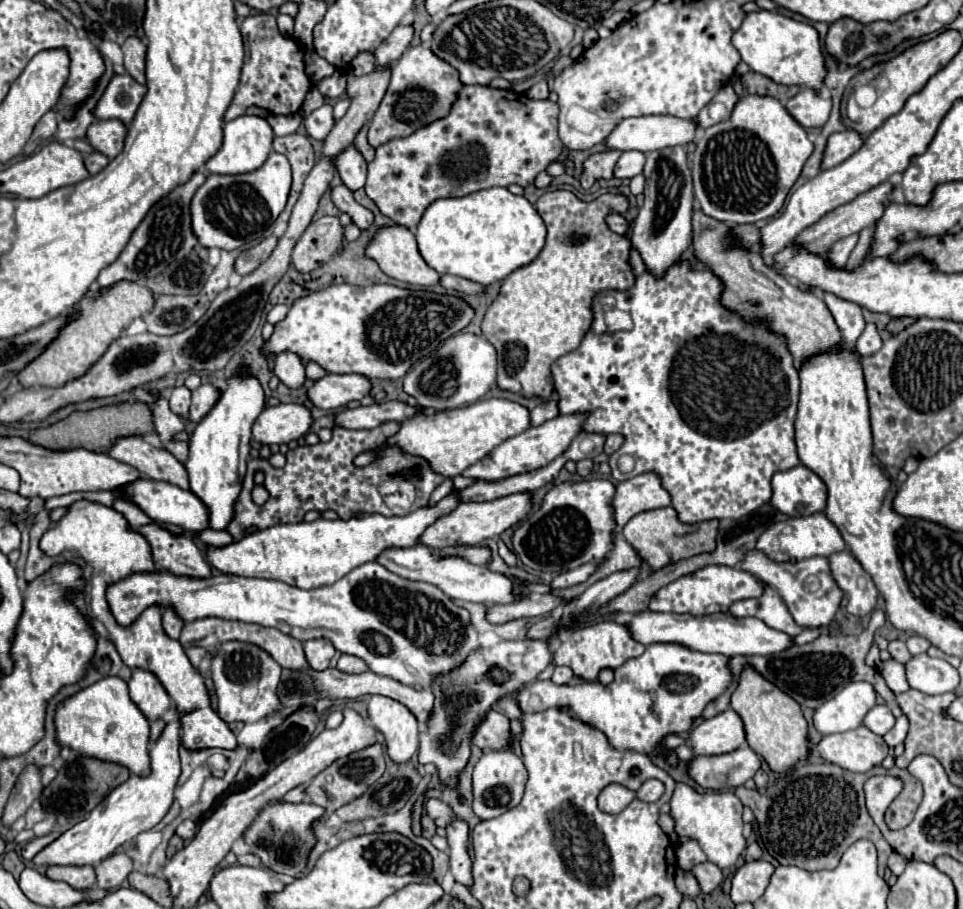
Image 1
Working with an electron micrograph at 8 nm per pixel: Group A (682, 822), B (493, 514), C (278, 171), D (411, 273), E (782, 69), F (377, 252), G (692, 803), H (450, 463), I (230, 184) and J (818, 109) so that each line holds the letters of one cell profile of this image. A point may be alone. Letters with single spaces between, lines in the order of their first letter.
A G
B
C I
D F
E
H
J

